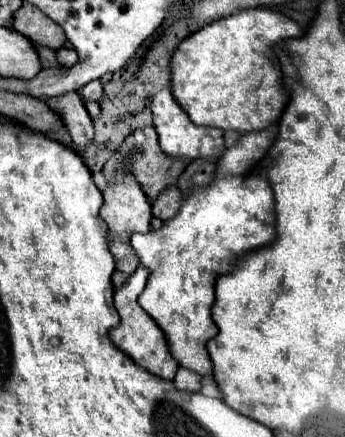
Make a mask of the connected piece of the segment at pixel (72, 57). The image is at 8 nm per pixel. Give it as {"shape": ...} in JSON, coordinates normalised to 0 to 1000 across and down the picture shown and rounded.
{"shape":[[[209,110],[162,114],[162,133],[168,133],[168,151],[186,151],[186,156],[209,156],[226,142],[226,124]]]}

